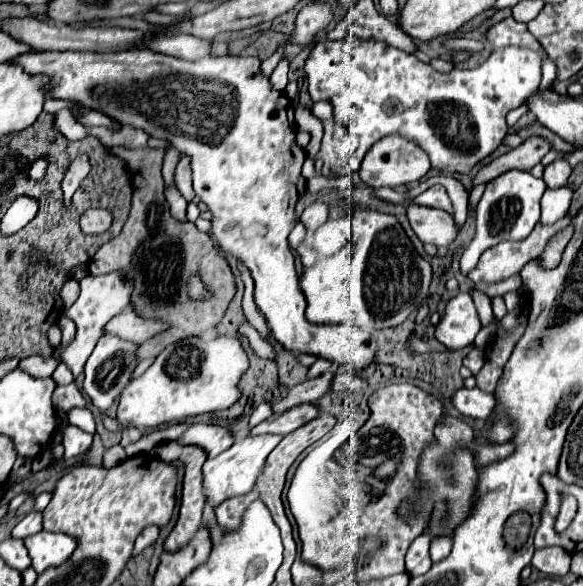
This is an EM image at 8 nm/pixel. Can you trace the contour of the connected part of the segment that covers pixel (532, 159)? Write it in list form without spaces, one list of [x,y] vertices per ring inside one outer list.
[[[530,137],[526,139],[520,147],[504,153],[502,157],[496,157],[494,161],[490,161],[488,165],[484,165],[478,175],[472,181],[472,187],[480,185],[480,183],[490,183],[496,177],[500,177],[506,171],[518,169],[518,171],[530,171],[536,163],[540,163],[540,159],[550,151],[548,141],[542,137]]]

